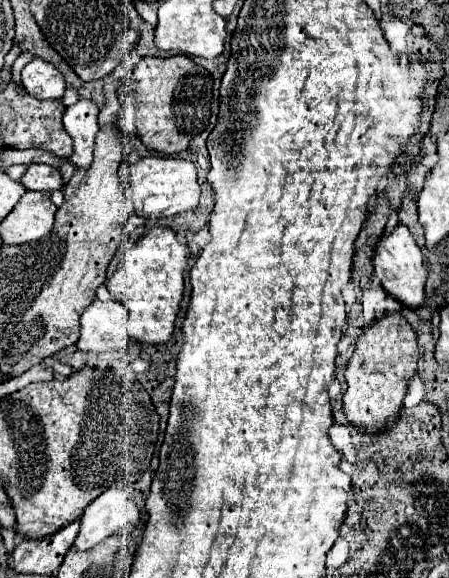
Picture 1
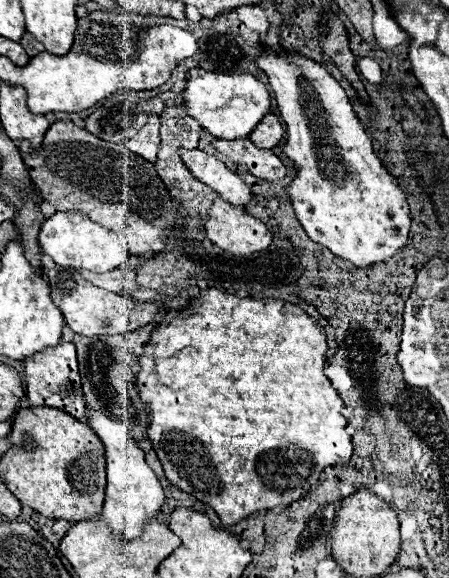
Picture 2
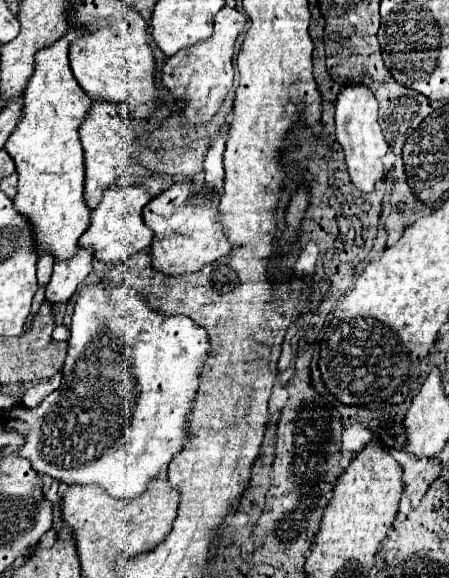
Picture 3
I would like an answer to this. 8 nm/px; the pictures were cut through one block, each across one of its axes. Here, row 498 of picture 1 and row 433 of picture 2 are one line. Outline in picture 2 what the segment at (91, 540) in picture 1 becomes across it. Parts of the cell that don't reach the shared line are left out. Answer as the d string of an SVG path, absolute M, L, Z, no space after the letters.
M92 408L86 410L86 422L96 432L96 436L102 438L102 444L106 448L108 484L106 484L104 508L98 516L100 516L100 520L106 520L106 524L112 528L112 532L120 540L132 540L134 536L142 534L144 522L160 512L160 506L164 502L164 490L162 490L156 474L144 462L144 452L138 448L132 432L126 428L126 424L116 422Z

